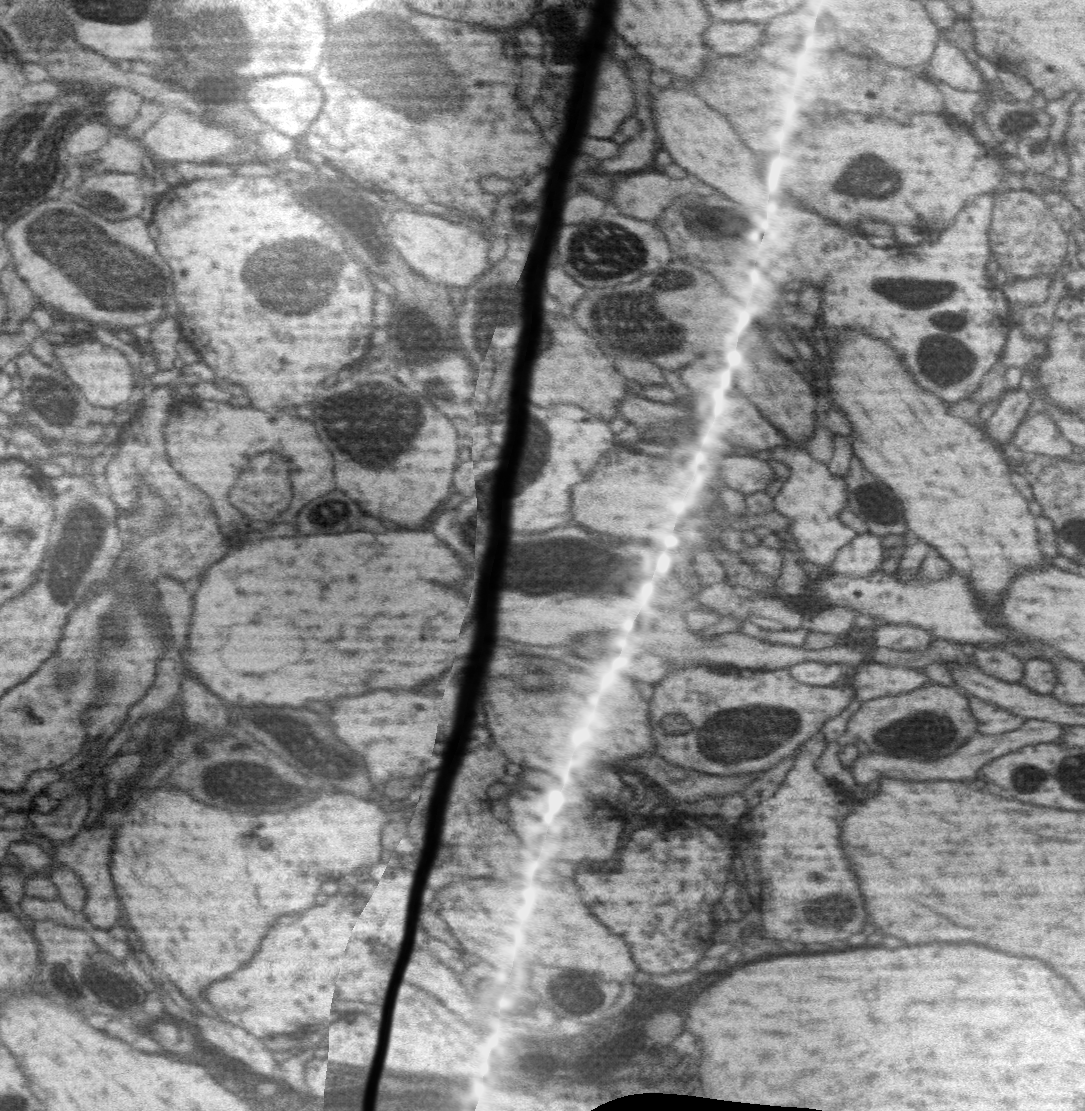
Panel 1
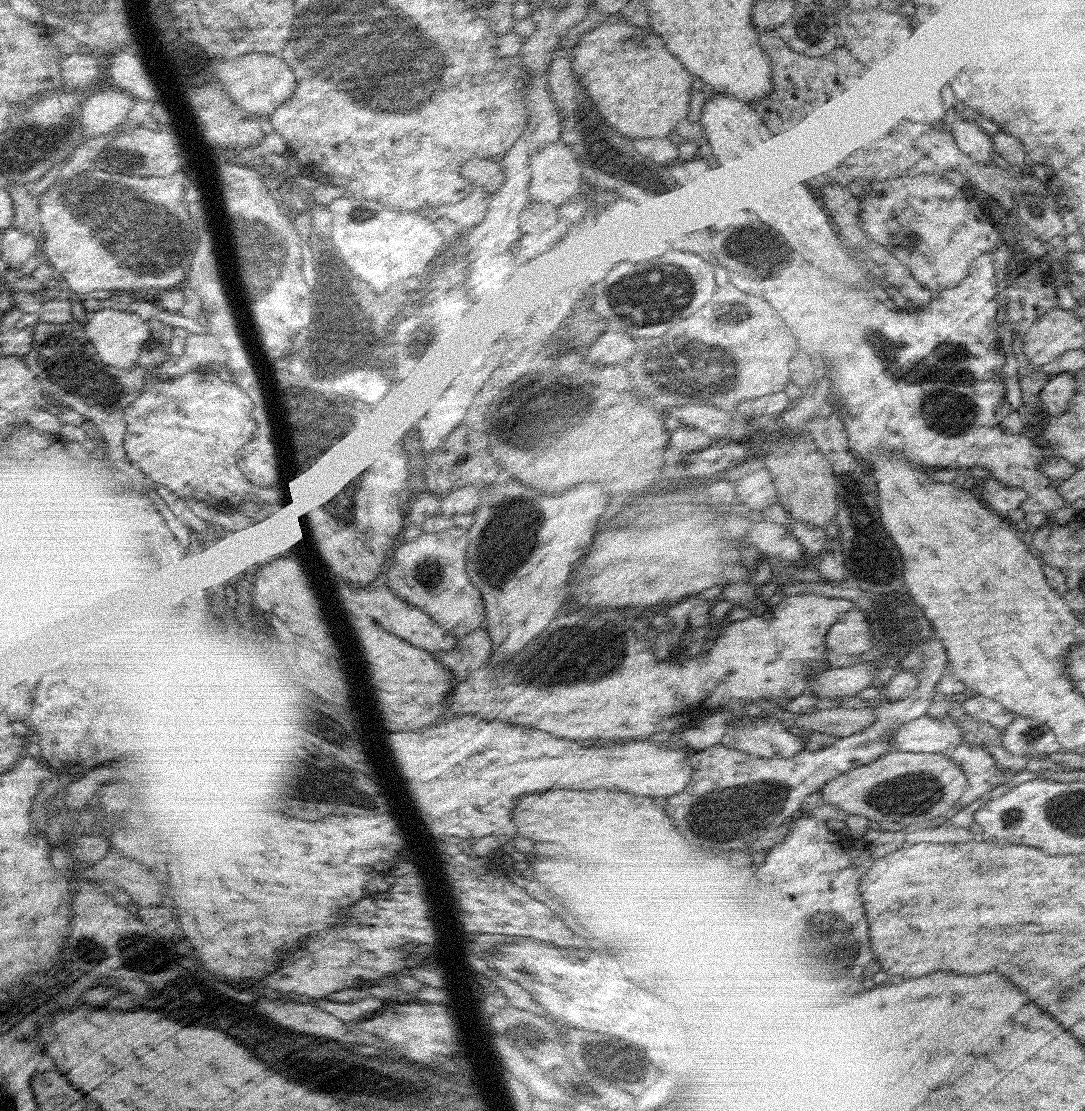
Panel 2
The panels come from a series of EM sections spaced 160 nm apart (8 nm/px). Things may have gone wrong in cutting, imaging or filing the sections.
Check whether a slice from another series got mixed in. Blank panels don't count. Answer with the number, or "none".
none

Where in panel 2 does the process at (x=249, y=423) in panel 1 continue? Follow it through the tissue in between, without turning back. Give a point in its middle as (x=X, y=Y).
(x=182, y=437)

